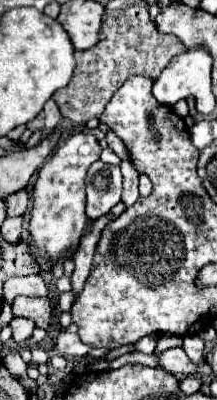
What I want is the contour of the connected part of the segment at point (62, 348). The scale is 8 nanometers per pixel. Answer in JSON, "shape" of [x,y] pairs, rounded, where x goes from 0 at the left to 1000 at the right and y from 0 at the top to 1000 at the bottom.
{"shape":[[[276,828],[258,843],[258,878],[286,893],[387,893],[424,868],[387,863],[350,833]]]}

